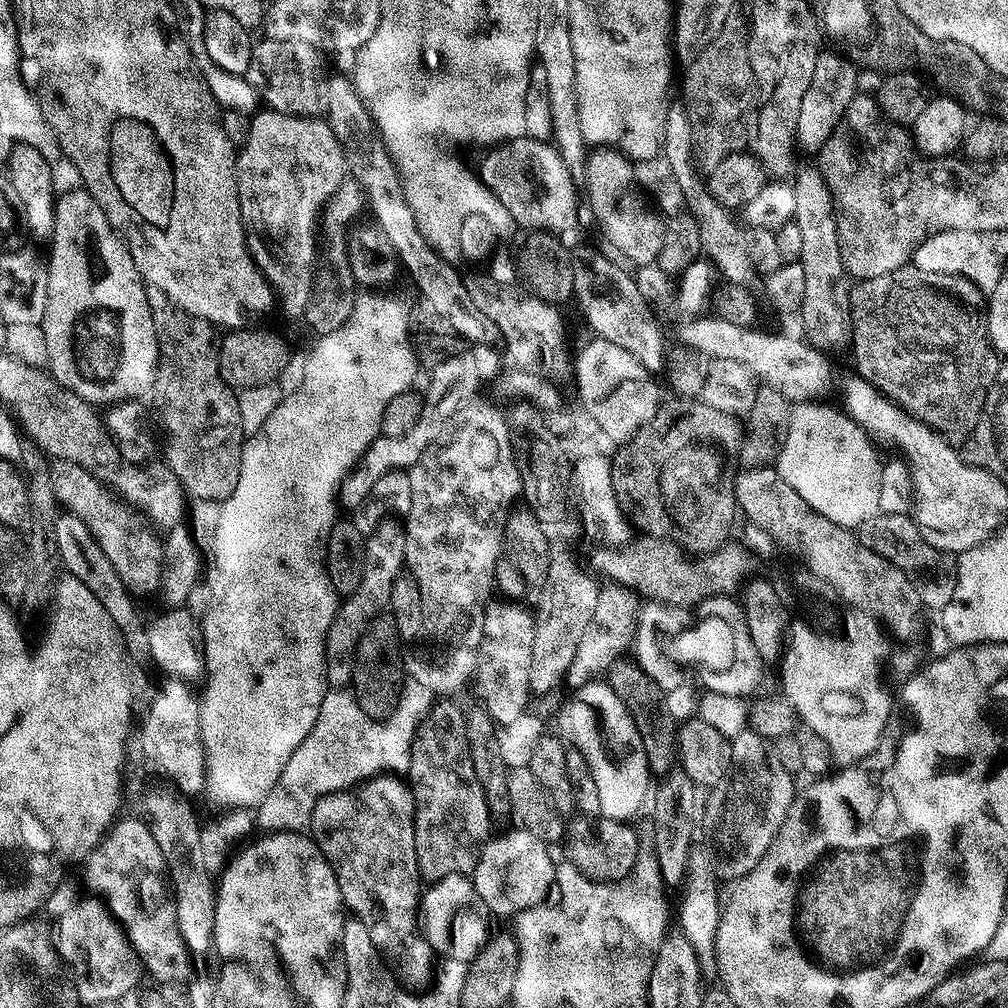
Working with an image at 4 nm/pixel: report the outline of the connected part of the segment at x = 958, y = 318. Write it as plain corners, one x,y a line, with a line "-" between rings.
905,266
894,270
890,274
882,274
878,278
861,280
852,288
852,327
850,329
850,345
852,344
852,356
856,359
855,375
868,384
873,384
881,396
892,401
896,407
919,424
924,424
931,428
943,440
948,441
953,446
963,445
969,434
978,426
978,418
984,409
984,403
988,397
988,392
992,388
992,383
1000,373
1001,361
997,359
992,351
992,346
988,342
985,321
976,312
971,312
964,304
959,304
960,296
977,295
977,288
971,281
955,276
943,276
937,272
927,272
918,270
915,266

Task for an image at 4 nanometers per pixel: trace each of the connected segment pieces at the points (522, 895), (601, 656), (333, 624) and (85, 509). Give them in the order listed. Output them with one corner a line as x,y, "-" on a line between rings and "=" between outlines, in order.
519,826
513,832
493,835
480,847
480,857
470,874
471,891
496,916
512,916
527,904
536,906
548,896
557,883
556,864
552,861
550,846
=
609,588
610,590
604,592
601,591
597,595
597,604
594,608
594,614
592,615
593,625
597,628
593,631
594,637
586,636
579,642
578,651
574,656
574,660
570,664
570,670
567,671
565,676
565,683
570,686
571,689
583,688
587,684
591,684
602,677
607,675
609,669
613,667
623,656
625,651
629,651
631,644
633,643
634,627
636,617
639,612
639,601
635,598
635,595
629,592
628,589
621,588
=
385,522
367,537
360,570
360,585
350,593
348,600
339,605
336,616
330,622
330,630
324,643
324,679
332,690
344,690
352,683
356,647
373,620
390,605
396,579
405,571
404,530
399,523
=
56,460
51,465
51,474
57,505
86,524
129,591
159,593
164,578
164,545
161,537
156,537
155,530
143,520
145,517
89,469
74,462

